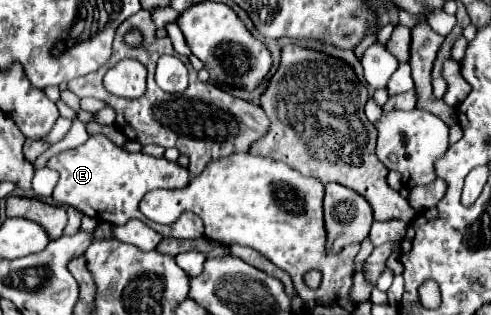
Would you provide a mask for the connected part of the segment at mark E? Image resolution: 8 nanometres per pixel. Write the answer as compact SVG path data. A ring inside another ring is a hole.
M94 135L84 145L66 149L52 156L46 166L58 171L60 175L58 185L52 191L52 199L60 205L70 205L96 221L106 221L114 225L124 225L130 219L140 219L164 237L174 237L174 239L204 237L202 219L194 213L184 213L174 223L174 229L172 229L172 225L158 225L148 221L138 209L138 203L142 201L142 197L152 189L182 189L188 185L190 173L178 163L156 159L144 153L126 153L122 151L122 147L114 145L104 135Z

